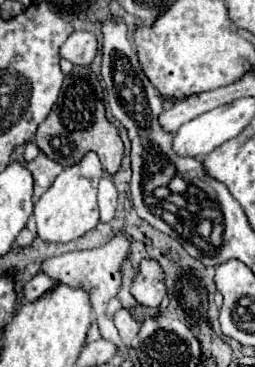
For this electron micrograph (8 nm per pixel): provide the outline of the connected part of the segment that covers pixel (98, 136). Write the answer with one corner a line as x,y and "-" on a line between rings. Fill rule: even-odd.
74,67
60,89
60,97
56,105
52,107
52,113
46,117
46,121
38,127
36,133
36,145
40,151
60,163
62,167
70,167
82,161
82,157
88,151
98,153
102,167
108,171
108,175
116,175
120,169
120,161
124,155
122,139
116,131
116,127
106,119
104,105
102,105
102,87
96,79
96,75
88,67

